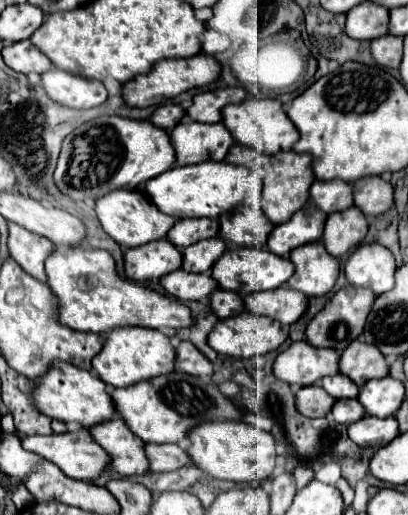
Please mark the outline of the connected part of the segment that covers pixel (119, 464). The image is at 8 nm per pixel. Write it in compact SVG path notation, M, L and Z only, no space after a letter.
M122 417L102 421L94 427L88 427L88 431L92 439L108 453L110 467L116 469L120 475L130 477L148 471L144 441L130 433Z

